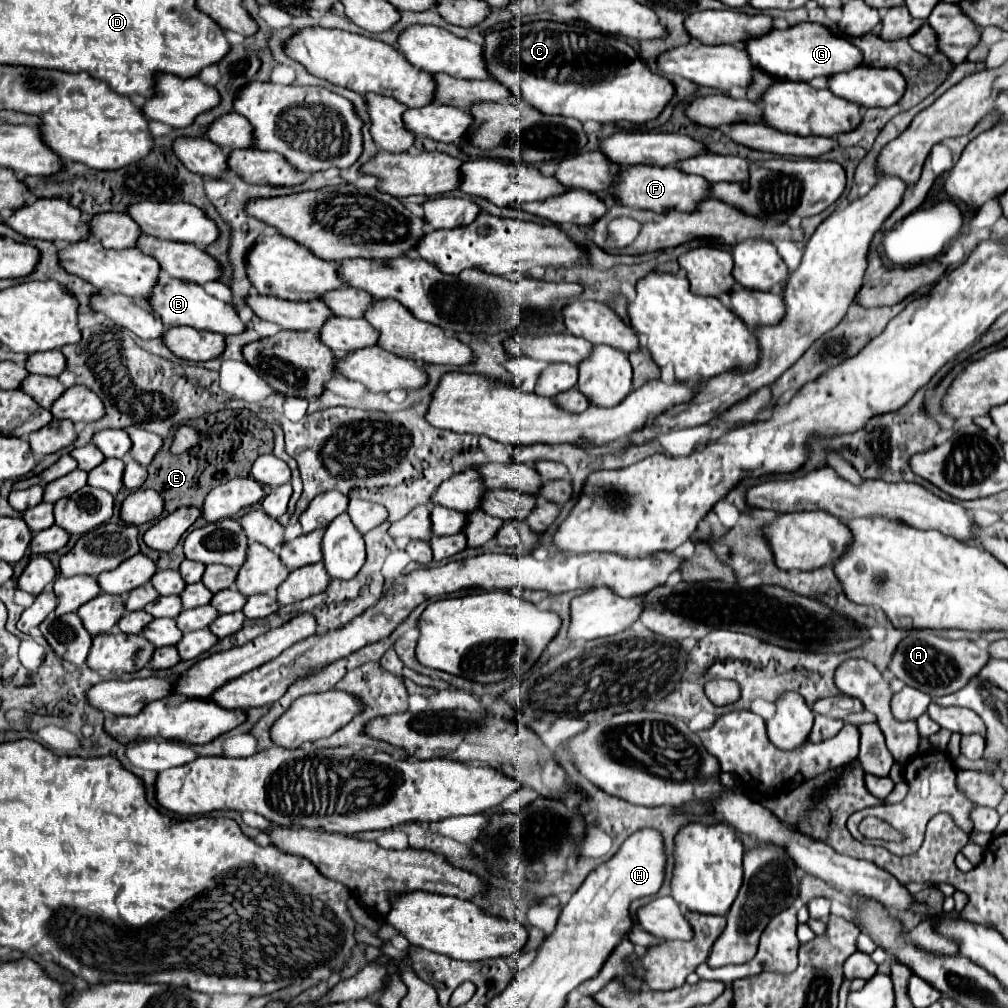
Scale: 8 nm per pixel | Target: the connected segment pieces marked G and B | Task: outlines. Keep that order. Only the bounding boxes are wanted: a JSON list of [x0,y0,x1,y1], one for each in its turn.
[[744,22,862,82],[146,272,244,334]]

